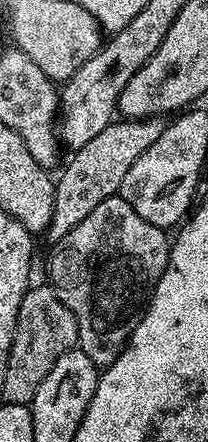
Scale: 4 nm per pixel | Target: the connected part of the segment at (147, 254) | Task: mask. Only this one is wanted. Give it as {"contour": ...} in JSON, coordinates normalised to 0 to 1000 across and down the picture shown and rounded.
{"contour":[[[543,443],[490,452],[490,462],[471,462],[471,471],[452,471],[452,480],[433,480],[433,489],[375,507],[375,516],[337,516],[337,525],[317,525],[317,534],[245,559],[226,636],[279,679],[365,708],[385,762],[375,790],[413,796],[466,833],[548,824],[558,808],[615,781],[615,762],[668,729],[692,695],[731,676],[740,652],[808,595],[817,538],[788,529],[803,529],[793,514],[683,498],[683,489],[663,489],[663,480],[644,480],[596,448]]]}

